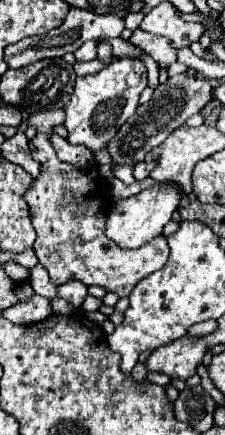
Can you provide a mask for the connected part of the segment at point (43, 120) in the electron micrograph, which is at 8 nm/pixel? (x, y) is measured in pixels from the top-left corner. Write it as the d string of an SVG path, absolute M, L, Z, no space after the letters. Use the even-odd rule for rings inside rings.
M63 109L44 110L28 116L28 124L36 128L36 136L30 140L30 152L36 162L40 162L40 172L44 178L56 178L66 172L66 186L30 186L26 190L26 202L30 208L32 226L36 230L34 252L38 262L48 270L52 284L60 286L68 280L80 280L86 286L102 286L108 292L126 298L132 288L160 270L168 262L168 242L166 236L158 236L138 250L122 250L106 238L106 214L110 212L110 182L100 176L98 166L72 166L58 160L56 150L52 148L50 135L53 128L62 125L65 120Z

